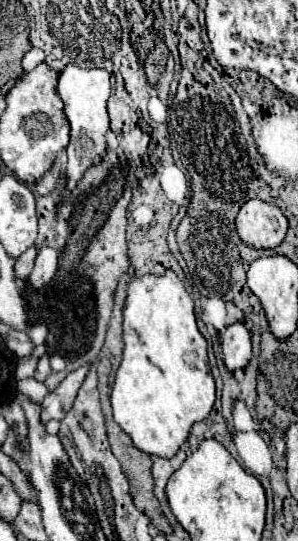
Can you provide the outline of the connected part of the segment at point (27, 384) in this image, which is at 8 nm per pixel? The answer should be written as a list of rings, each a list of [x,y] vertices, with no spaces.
[[[30,377],[19,381],[17,391],[25,394],[32,402],[40,403],[43,401],[47,393],[49,393],[45,384],[37,381],[34,377]]]

